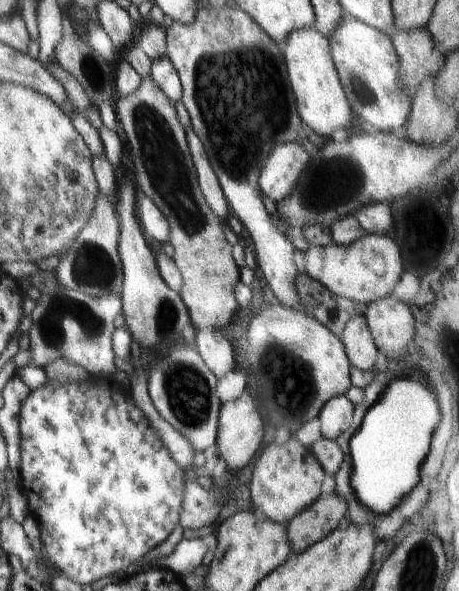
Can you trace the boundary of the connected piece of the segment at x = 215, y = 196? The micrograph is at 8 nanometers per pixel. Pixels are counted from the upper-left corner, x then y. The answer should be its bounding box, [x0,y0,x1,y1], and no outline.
[184,125,229,221]

